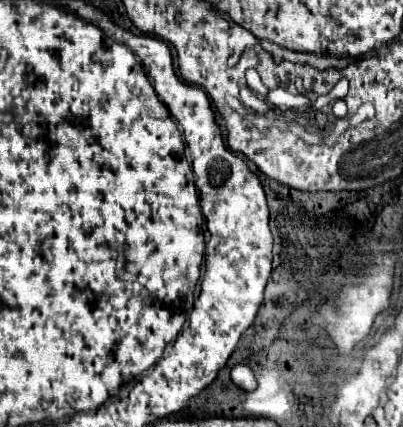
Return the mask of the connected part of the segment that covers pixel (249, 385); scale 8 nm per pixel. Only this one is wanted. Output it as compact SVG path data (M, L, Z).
M238 364L238 366L234 366L230 376L232 376L232 382L234 382L236 386L240 386L242 390L254 390L254 388L258 386L258 382L256 382L252 370L250 370L246 364Z

